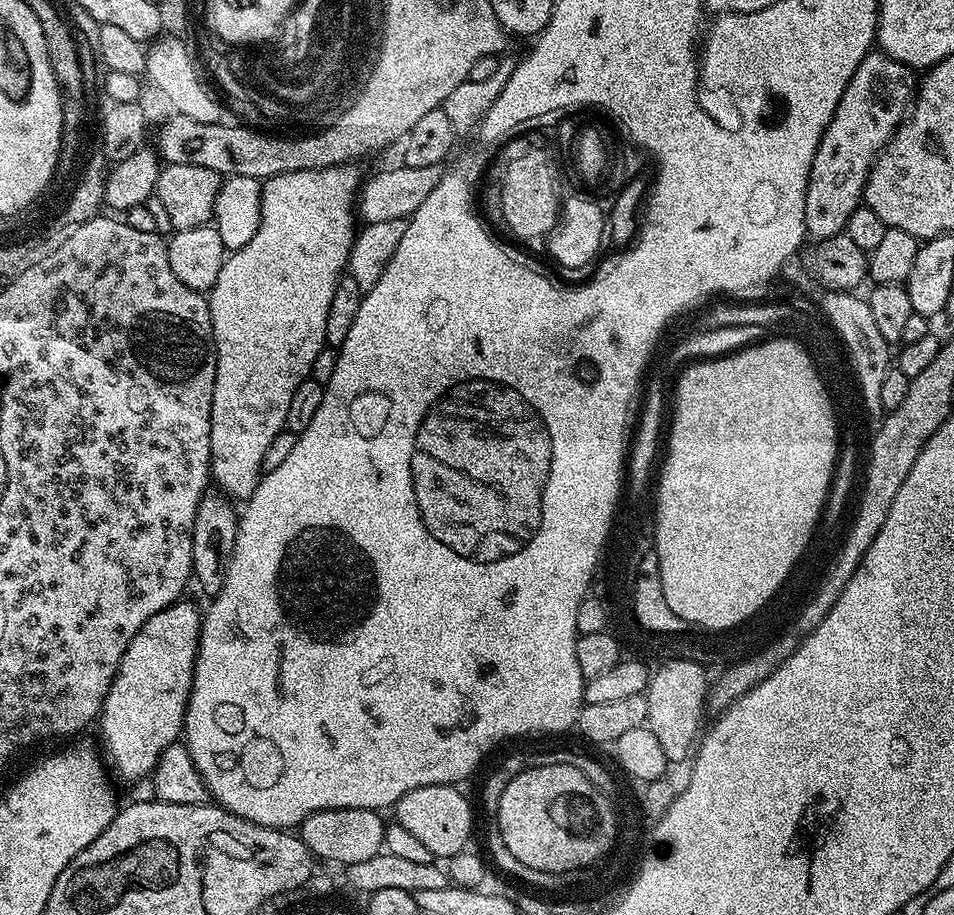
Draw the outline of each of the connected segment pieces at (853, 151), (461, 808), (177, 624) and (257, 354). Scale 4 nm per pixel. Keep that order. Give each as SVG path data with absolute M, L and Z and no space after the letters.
M867 52L862 62L858 62L858 70L854 70L854 78L850 78L846 90L842 90L842 98L834 110L834 118L830 118L830 126L826 126L818 142L814 162L810 166L810 178L806 186L804 230L813 241L819 242L831 236L839 236L847 229L850 214L854 214L854 210L861 207L870 170L876 163L877 156L892 141L892 135L897 128L904 123L917 87L917 73L902 62L890 58L885 52Z
M431 784L402 794L394 806L395 823L406 826L432 852L433 857L447 858L465 851L472 836L472 808L459 787L451 784Z
M188 598L177 600L166 610L154 614L154 618L150 618L150 622L146 622L146 626L142 626L142 630L134 634L122 662L116 668L116 677L112 680L104 705L100 707L98 725L100 724L100 736L104 739L104 748L108 751L107 763L111 771L115 775L117 772L124 780L151 777L162 750L181 739L186 706L192 693L192 675L196 665L196 651L200 645L201 619L201 609L196 609Z
M355 163L341 164L331 168L315 168L314 170L294 170L286 174L271 176L263 181L261 190L261 220L254 236L246 246L225 255L222 270L218 270L218 282L214 282L212 291L207 293L208 309L212 315L212 336L216 339L216 377L214 378L214 398L210 414L210 458L212 459L211 479L215 487L223 495L236 502L247 501L254 494L256 484L262 475L260 463L266 456L270 442L286 428L286 410L290 410L290 398L294 398L294 390L312 375L314 358L326 347L326 318L330 314L330 301L334 299L334 290L341 276L345 275L348 266L348 255L352 243L356 241L358 231L358 193L362 187L362 177Z

